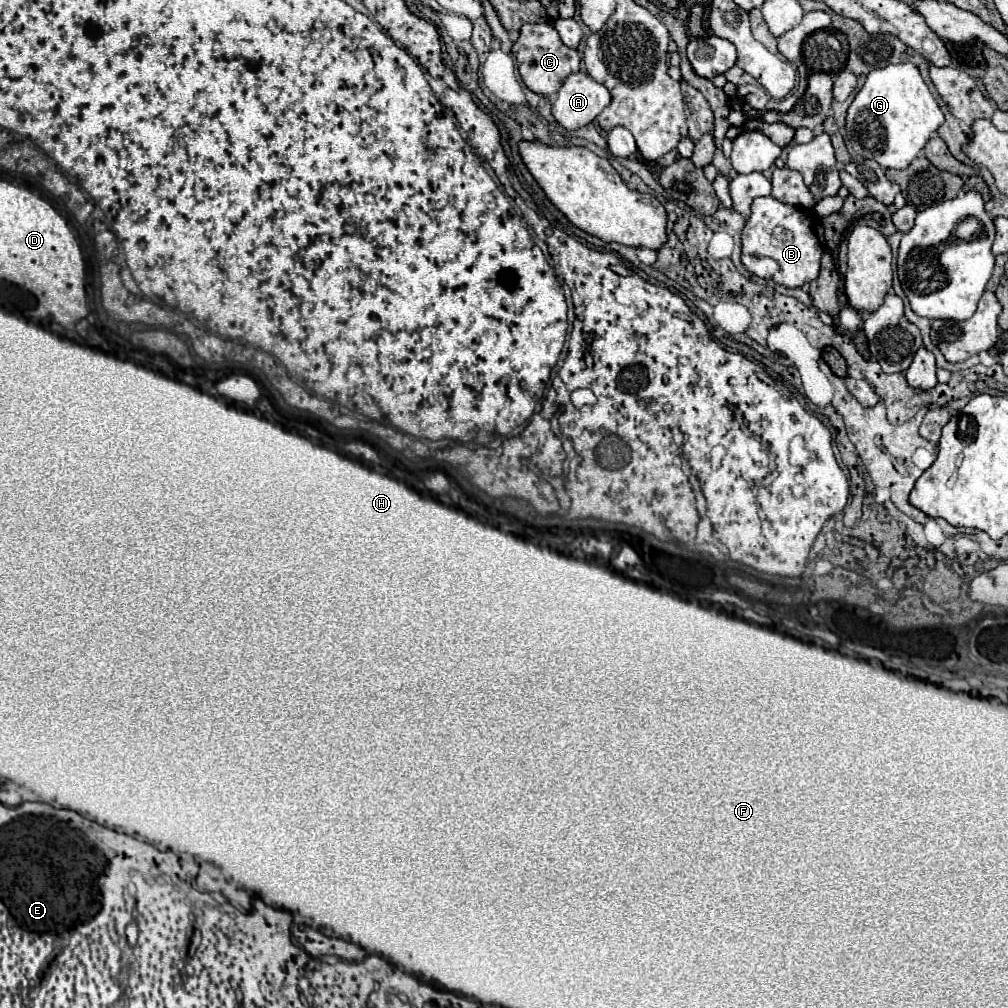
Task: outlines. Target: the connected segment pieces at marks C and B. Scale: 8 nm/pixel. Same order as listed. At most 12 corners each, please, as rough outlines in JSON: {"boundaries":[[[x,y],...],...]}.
{"boundaries":[[[526,23],[512,53],[524,85],[556,93],[580,69],[552,23]],[[772,195],[752,203],[742,263],[784,287],[818,277],[822,221]]]}

